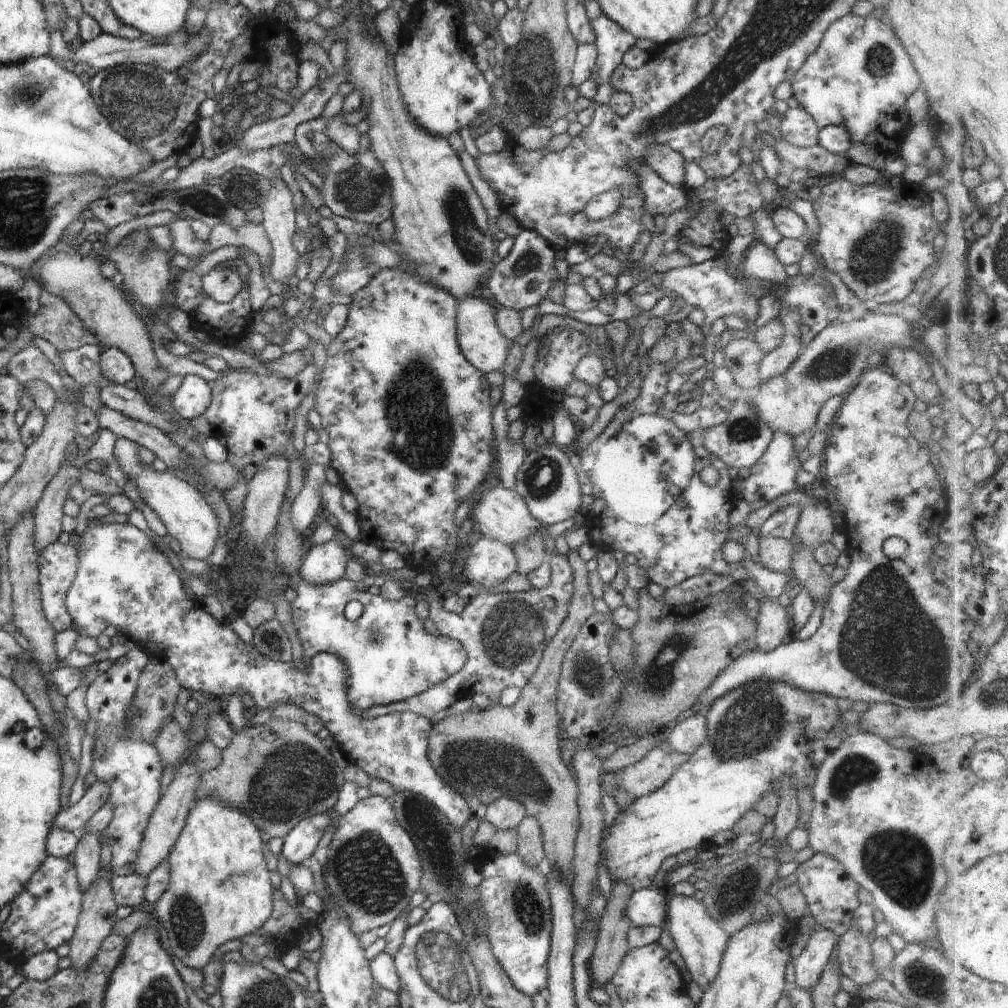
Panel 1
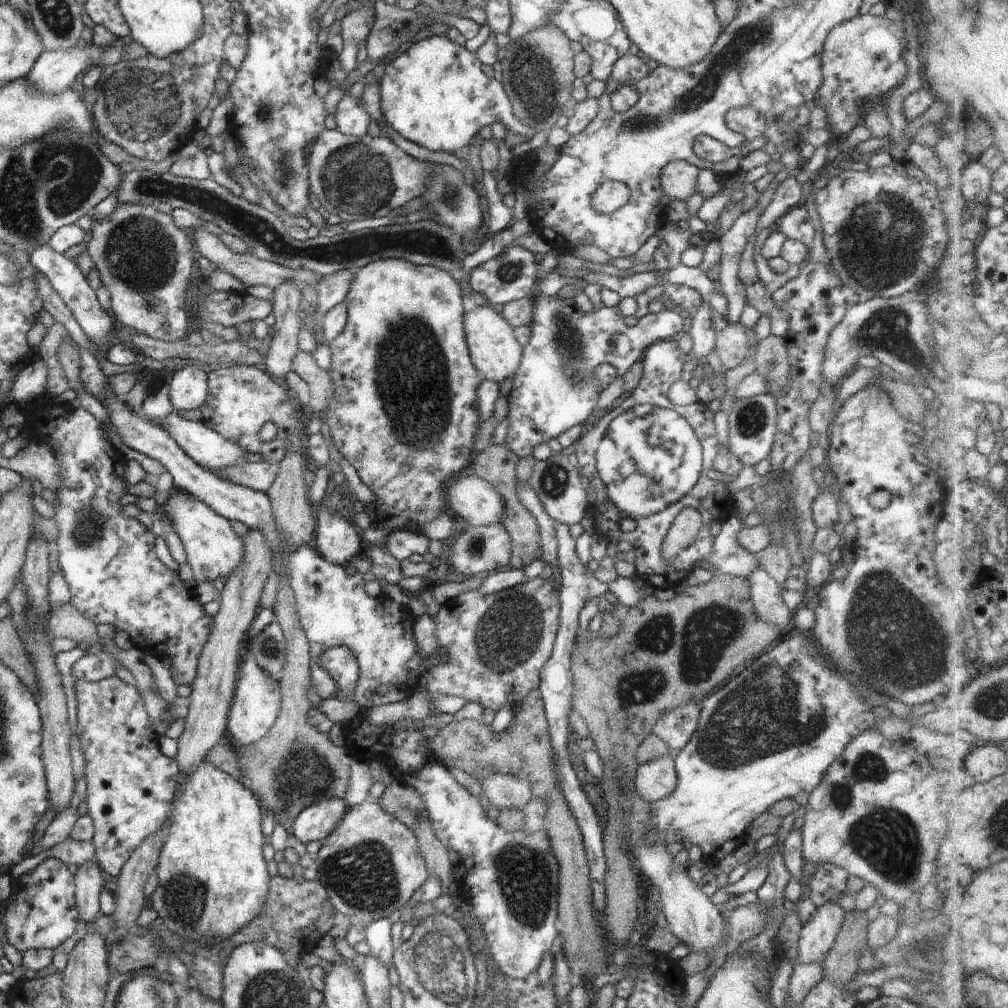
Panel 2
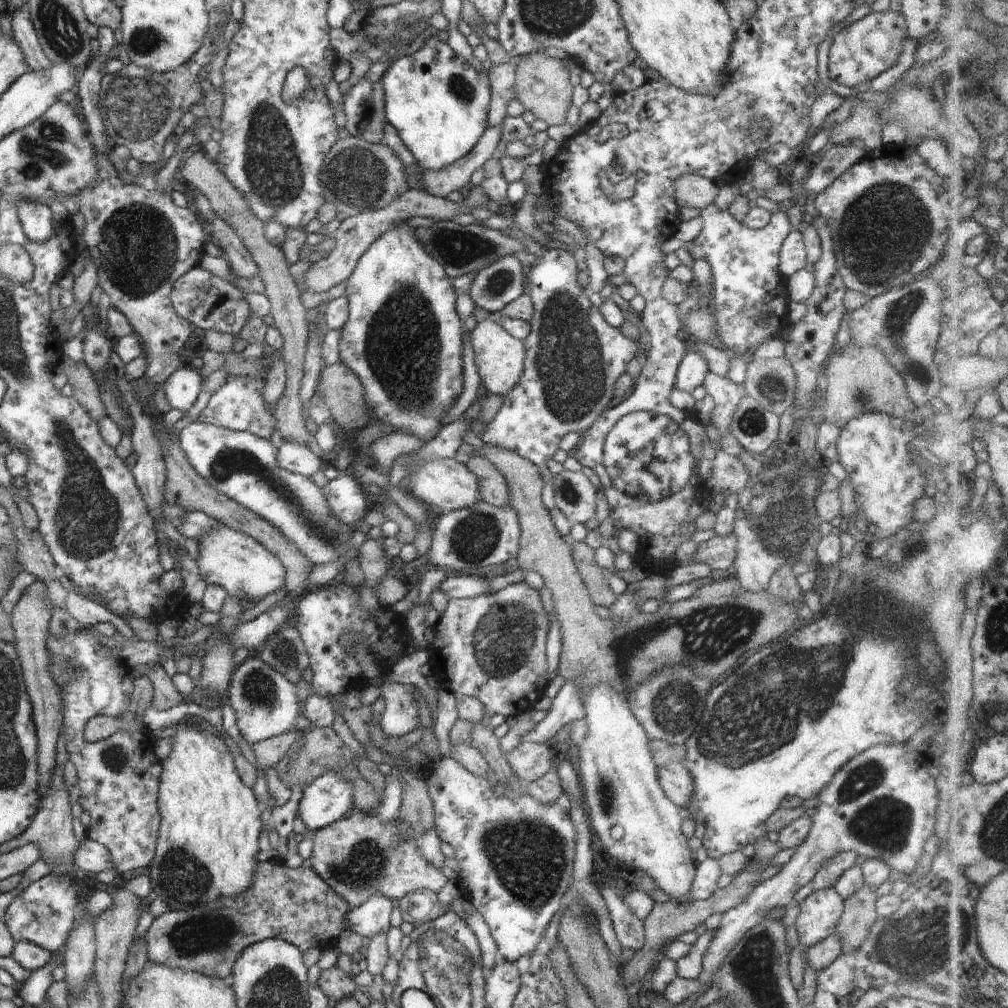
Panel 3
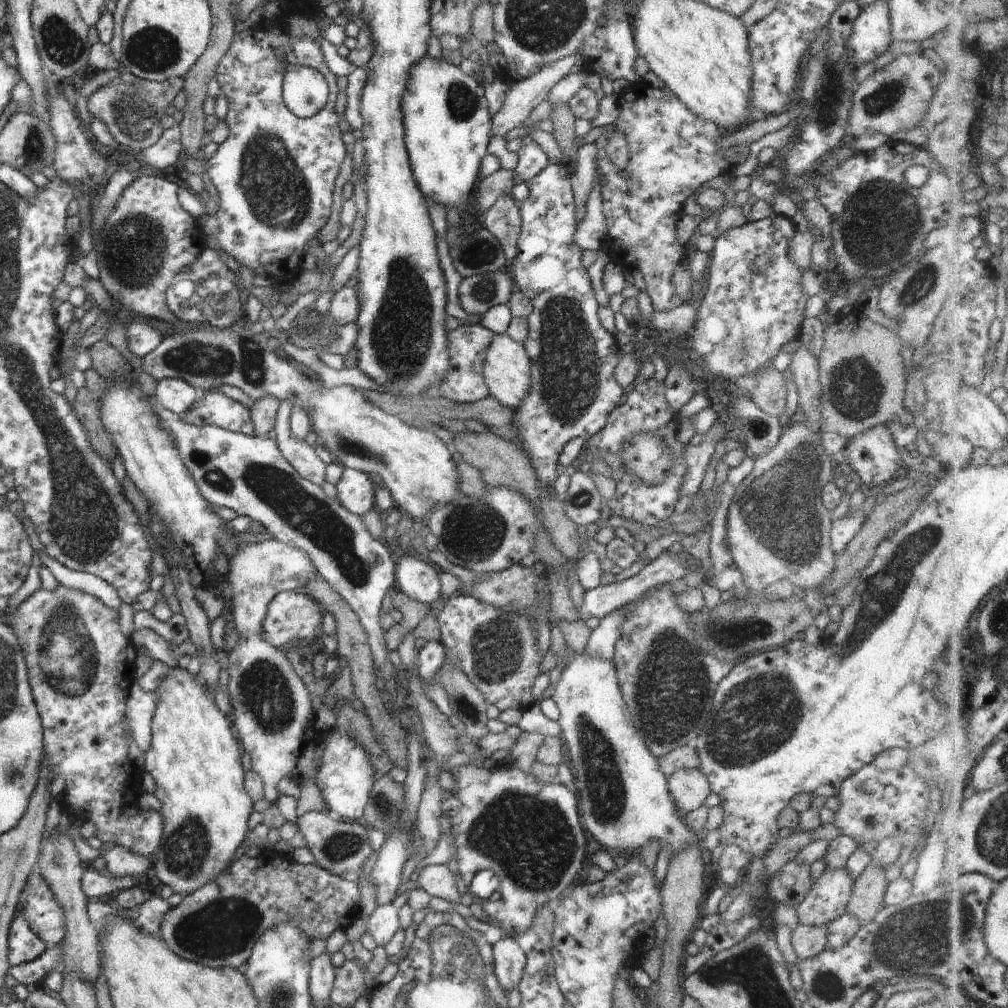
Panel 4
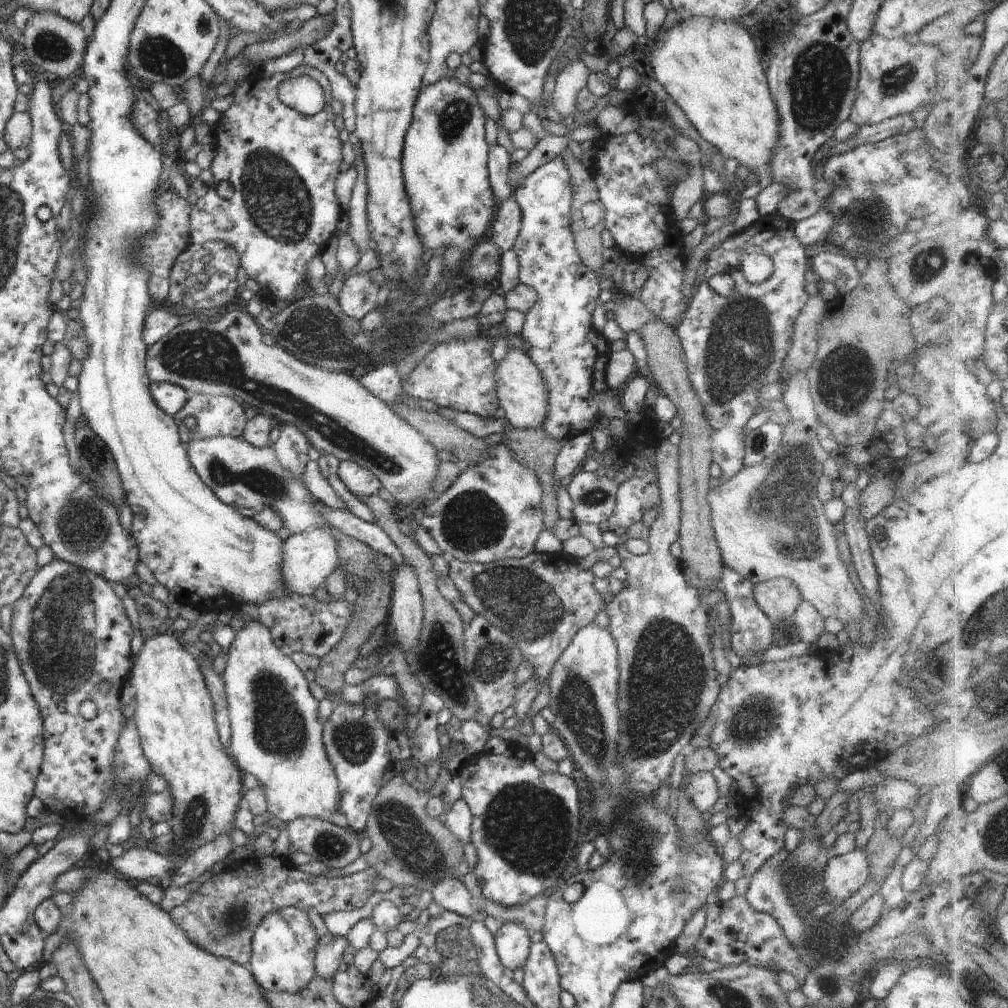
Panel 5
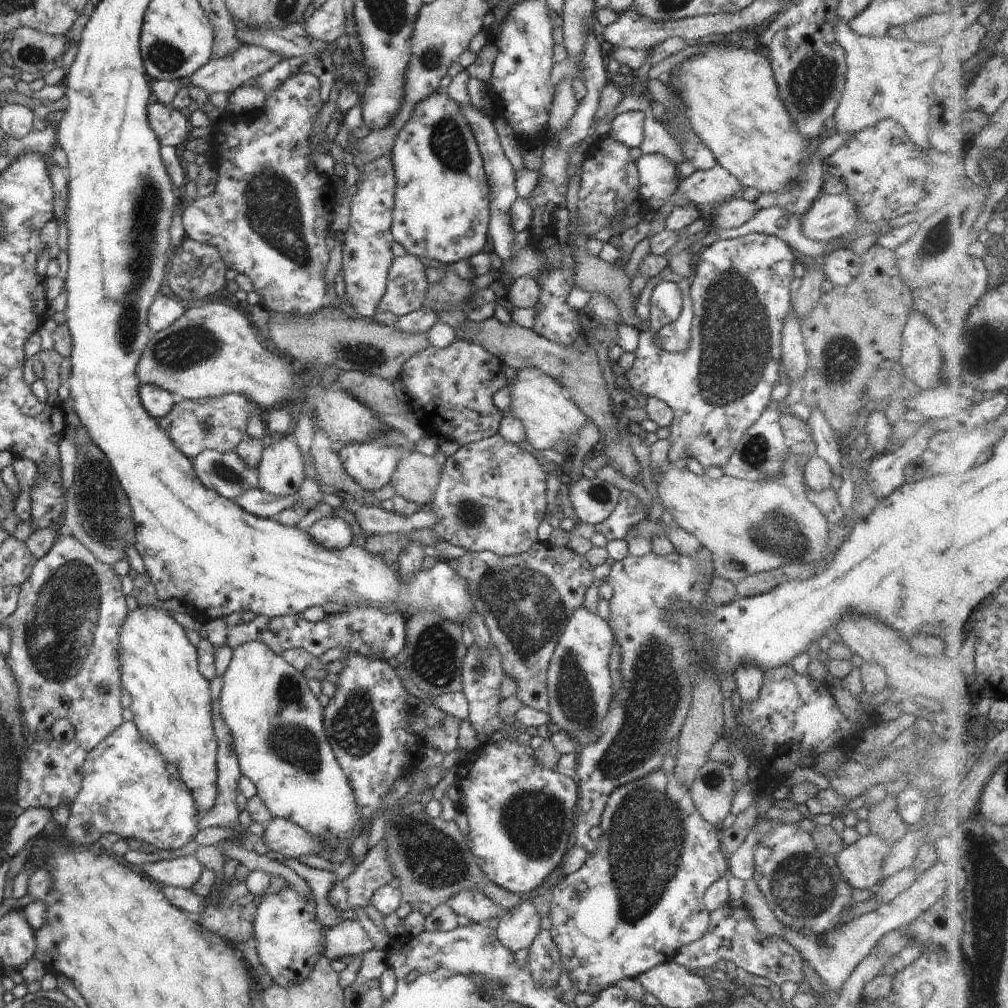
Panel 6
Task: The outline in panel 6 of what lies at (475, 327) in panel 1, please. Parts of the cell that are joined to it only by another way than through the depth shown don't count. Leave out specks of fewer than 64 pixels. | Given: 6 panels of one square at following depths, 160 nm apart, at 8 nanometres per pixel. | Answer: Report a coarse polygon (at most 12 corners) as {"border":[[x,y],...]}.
{"border":[[517,370],[512,416],[543,450],[568,441],[574,453],[588,418],[551,376]]}

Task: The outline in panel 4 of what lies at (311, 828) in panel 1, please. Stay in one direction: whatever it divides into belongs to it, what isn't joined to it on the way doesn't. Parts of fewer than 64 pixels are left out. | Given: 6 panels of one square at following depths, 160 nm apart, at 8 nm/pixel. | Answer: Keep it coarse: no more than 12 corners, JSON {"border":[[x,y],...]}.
{"border":[[328,736],[315,783],[332,815],[361,822],[376,780],[363,747]]}

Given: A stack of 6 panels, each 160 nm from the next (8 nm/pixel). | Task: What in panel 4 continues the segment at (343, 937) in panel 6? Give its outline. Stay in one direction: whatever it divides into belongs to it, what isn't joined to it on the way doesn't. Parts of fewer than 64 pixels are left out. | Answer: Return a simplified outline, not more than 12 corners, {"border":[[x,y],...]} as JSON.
{"border":[[326,952],[311,960],[309,995],[328,1007],[335,972]]}

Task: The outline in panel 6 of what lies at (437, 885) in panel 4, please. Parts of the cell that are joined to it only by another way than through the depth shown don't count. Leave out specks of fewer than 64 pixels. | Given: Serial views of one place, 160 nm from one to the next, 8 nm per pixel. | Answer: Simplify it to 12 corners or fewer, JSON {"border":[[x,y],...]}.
{"border":[[477,890],[445,902],[458,916],[486,923],[505,912]]}

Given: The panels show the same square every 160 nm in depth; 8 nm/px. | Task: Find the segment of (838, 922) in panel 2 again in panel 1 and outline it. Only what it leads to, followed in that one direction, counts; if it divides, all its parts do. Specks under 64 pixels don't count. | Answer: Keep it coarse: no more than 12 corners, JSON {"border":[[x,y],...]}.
{"border":[[816,931],[792,960],[794,986],[810,992],[838,937]]}

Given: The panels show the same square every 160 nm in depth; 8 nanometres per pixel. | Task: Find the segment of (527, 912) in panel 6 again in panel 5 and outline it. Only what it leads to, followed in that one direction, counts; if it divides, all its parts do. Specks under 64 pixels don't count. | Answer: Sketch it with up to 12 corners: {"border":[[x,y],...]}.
{"border":[[508,921],[494,935],[508,970],[524,966],[532,944],[521,923]]}

